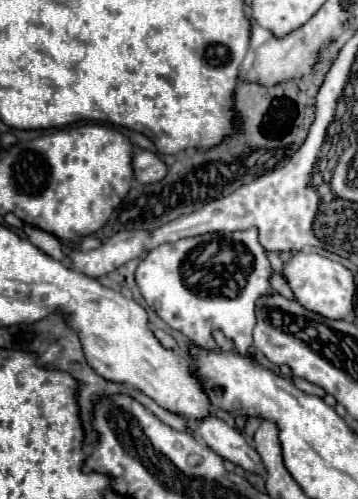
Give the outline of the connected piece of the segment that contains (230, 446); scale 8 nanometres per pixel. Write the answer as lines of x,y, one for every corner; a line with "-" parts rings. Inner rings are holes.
211,415
199,423
197,433
203,437
203,441
223,459
233,461
235,465
243,467
245,471
253,475
265,475
265,465
255,449
247,445
243,435
229,427
223,419

